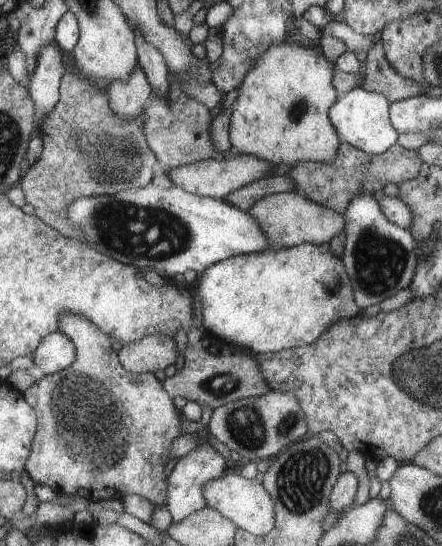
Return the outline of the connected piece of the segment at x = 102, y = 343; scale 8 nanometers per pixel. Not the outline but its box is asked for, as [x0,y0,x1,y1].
[23,313,179,507]

